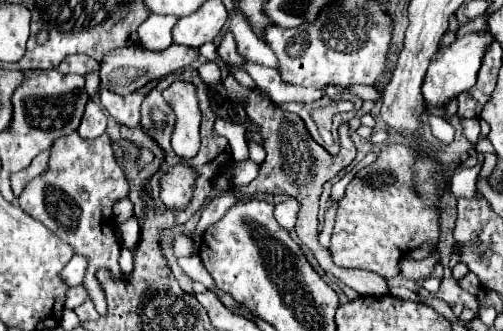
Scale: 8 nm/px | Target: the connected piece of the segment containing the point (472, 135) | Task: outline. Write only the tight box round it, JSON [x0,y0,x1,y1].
[463,119,479,143]

